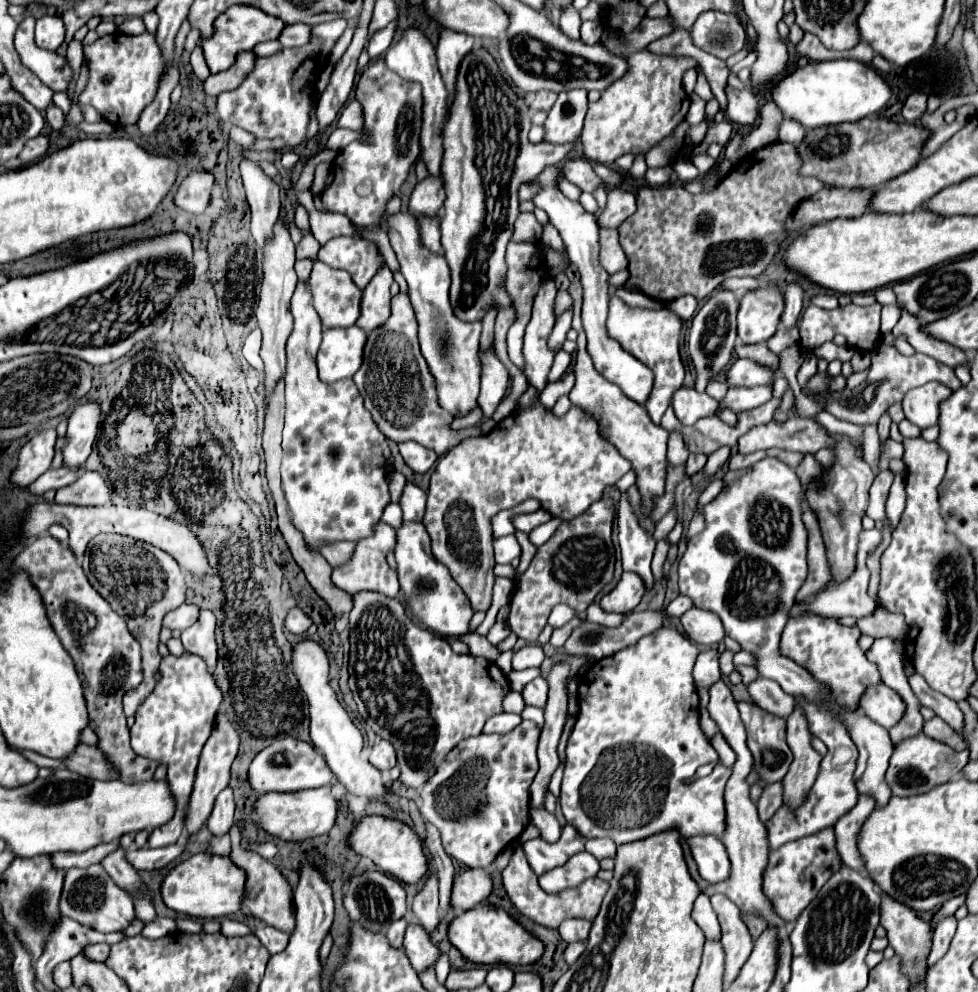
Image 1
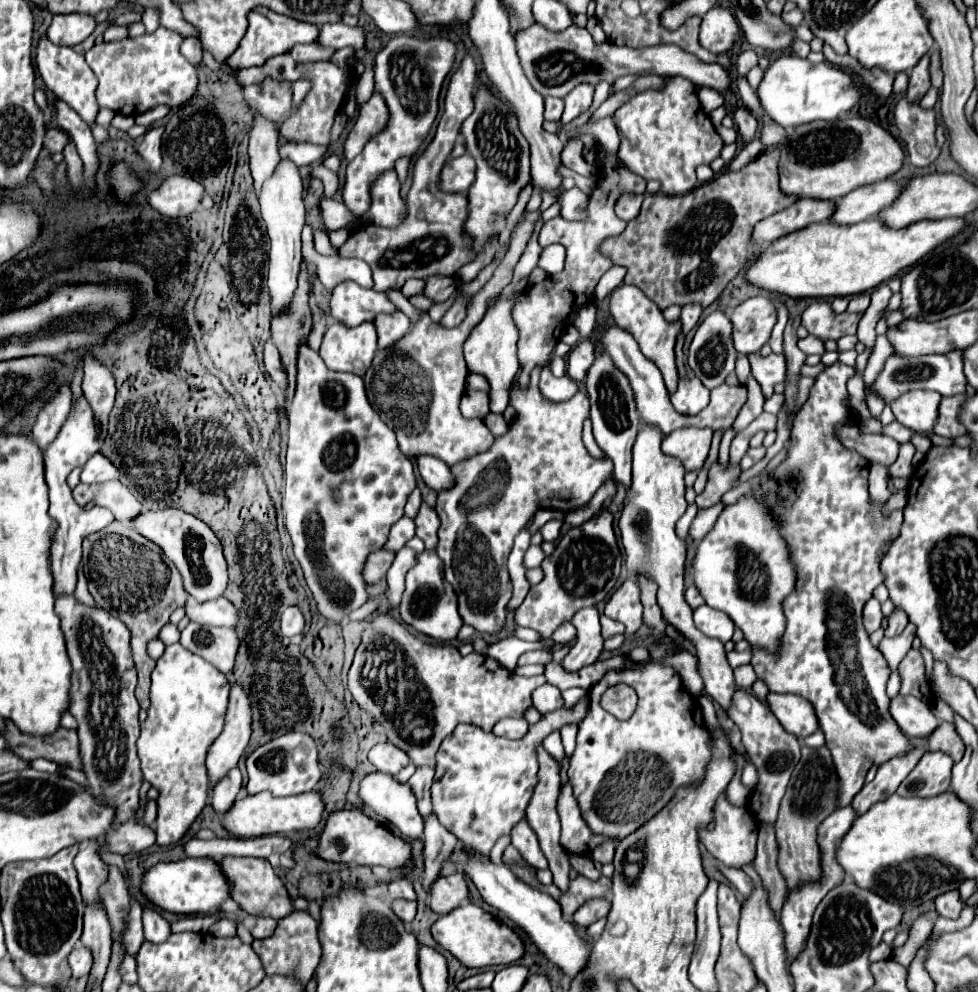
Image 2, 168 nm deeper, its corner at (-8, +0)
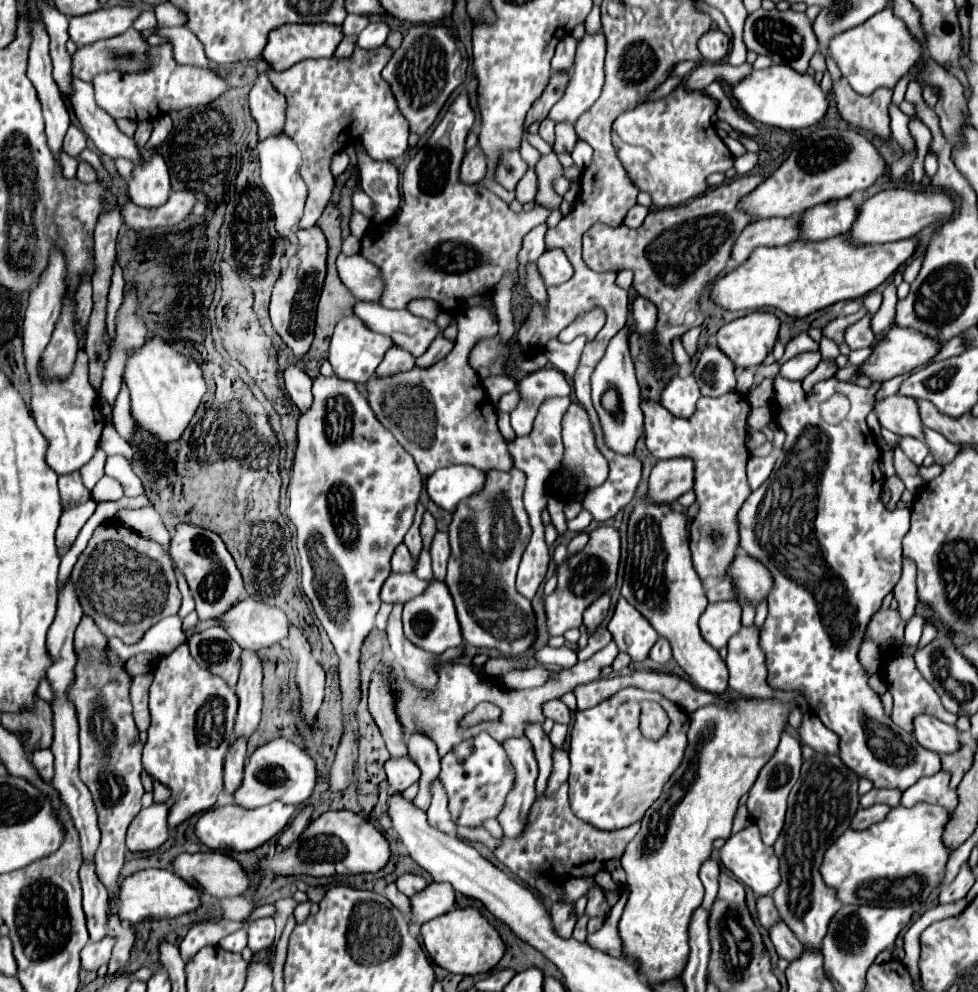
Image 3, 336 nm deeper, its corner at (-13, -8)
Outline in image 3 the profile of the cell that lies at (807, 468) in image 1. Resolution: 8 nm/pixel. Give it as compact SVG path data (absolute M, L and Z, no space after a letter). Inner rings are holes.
M775 378L775 420L779 422L779 426L787 432L787 440L783 444L783 452L777 458L773 476L769 476L769 480L765 480L765 484L761 484L761 488L757 488L743 504L743 508L737 514L739 520L739 538L741 538L741 548L745 552L749 552L751 556L757 556L757 560L761 560L775 578L775 588L769 596L769 614L767 620L761 628L761 650L765 652L765 662L767 662L767 670L769 670L769 686L775 690L797 690L807 704L811 706L811 710L819 716L819 720L833 730L839 736L839 758L843 760L843 764L853 770L859 778L867 778L871 780L877 788L907 788L911 784L915 784L919 778L923 776L933 776L941 770L941 762L939 762L939 754L925 750L923 746L917 744L917 740L913 738L913 734L905 732L905 730L893 730L893 720L887 716L881 696L869 686L869 672L861 666L859 662L859 648L863 644L865 638L865 630L867 624L871 620L871 616L881 608L883 598L893 592L897 580L901 578L901 540L903 536L909 532L909 510L893 510L889 512L885 508L885 504L881 502L881 490L885 484L885 476L879 470L879 458L881 452L877 448L875 436L869 430L865 418L867 414L873 410L873 402L875 402L875 394L879 390L879 382L873 382L869 388L857 386L857 384L849 384L849 382L841 382L835 378L823 380L813 388L813 394L809 398L805 398L805 392L801 385L801 381L785 380L785 378ZM833 394L843 394L849 400L829 400Z

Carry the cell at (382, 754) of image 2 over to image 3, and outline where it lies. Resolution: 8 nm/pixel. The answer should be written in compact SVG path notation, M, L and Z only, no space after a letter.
M401 756L401 758L389 758L385 762L385 774L387 774L391 790L403 792L411 784L419 782L421 772L419 772L417 764L409 756Z

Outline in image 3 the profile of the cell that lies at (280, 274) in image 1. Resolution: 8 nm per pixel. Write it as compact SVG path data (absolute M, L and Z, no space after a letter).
M285 134L275 138L271 136L265 142L259 142L259 162L261 162L261 180L265 190L271 196L273 202L273 216L275 216L275 230L277 234L293 248L297 248L297 230L299 220L303 216L303 206L307 200L307 188L301 178L301 152L293 144L291 138Z

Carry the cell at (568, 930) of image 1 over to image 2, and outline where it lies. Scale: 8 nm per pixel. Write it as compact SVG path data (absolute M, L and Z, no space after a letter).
M592 898L592 900L586 900L572 916L572 920L578 924L578 926L588 926L592 924L594 920L606 916L610 910L610 900L606 898Z

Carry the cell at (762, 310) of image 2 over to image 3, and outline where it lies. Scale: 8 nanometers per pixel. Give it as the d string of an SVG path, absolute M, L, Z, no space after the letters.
M751 312L717 332L717 346L731 358L735 368L759 366L773 350L779 318L773 312Z

